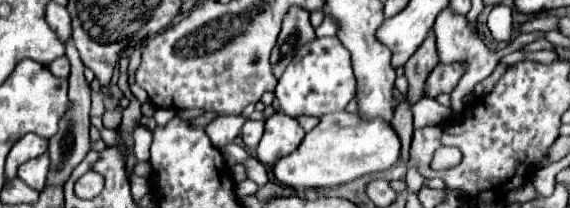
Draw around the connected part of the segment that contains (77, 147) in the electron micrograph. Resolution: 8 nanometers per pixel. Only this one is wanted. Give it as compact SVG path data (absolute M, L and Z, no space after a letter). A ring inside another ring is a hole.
M69 39L65 43L65 57L71 61L71 75L69 75L69 107L67 113L63 115L63 119L59 121L59 131L49 139L49 173L47 173L47 183L45 187L57 187L57 185L65 185L71 171L85 159L85 155L91 149L91 141L89 141L89 109L91 109L91 87L83 75L83 61L79 59L79 53L73 45L73 41Z

